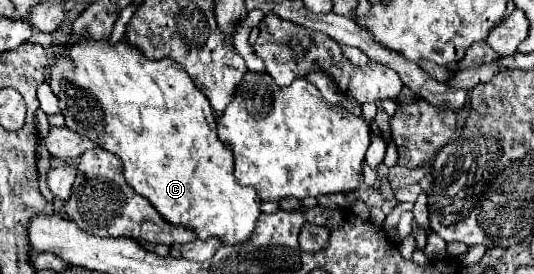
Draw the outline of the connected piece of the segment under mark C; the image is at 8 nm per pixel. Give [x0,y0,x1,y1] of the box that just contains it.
[49,40,261,246]

